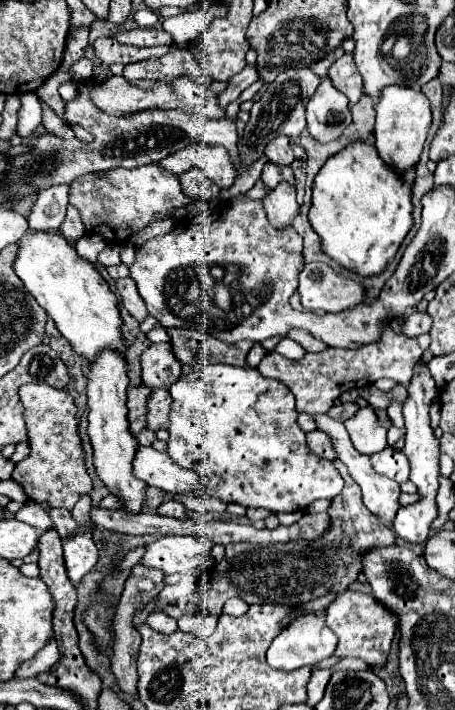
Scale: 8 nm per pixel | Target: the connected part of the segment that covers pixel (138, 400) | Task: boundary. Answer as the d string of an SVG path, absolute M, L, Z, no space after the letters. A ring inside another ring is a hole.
M131 387L127 393L127 419L129 419L129 429L133 437L145 427L145 413L147 413L147 399L149 399L149 387Z

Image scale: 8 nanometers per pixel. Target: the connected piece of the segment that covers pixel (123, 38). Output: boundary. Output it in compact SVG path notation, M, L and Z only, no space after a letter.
M137 27L131 31L121 29L121 31L113 33L111 37L117 39L119 43L129 43L135 47L155 47L155 45L171 45L173 43L171 35L161 27L149 27L149 29Z

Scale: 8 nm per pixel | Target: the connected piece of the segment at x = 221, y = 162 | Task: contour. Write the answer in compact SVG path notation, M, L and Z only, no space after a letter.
M199 145L199 167L221 189L231 187L237 175L235 167L231 165L231 157L227 157L227 149L219 145Z

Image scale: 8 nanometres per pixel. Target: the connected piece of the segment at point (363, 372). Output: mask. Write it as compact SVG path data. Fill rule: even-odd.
M385 327L385 331L381 333L381 341L363 345L359 349L327 347L321 353L305 353L299 361L291 361L279 353L267 353L257 365L257 369L261 375L279 379L293 389L299 413L319 415L319 413L327 413L329 407L335 403L335 399L343 391L349 391L353 385L365 387L383 377L407 385L413 375L413 365L415 361L419 361L421 355L423 351L417 339L409 339L405 335L395 333L391 327Z

